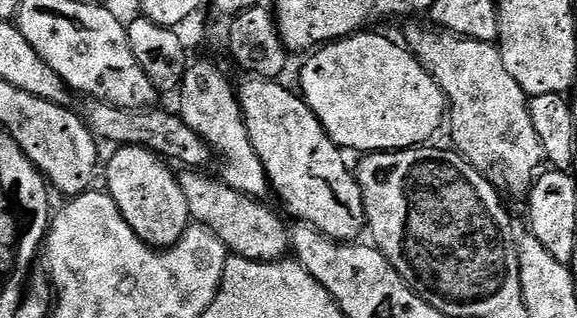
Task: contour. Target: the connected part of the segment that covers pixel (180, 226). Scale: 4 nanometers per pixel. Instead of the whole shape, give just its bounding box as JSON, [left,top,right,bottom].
[103,146,191,249]

